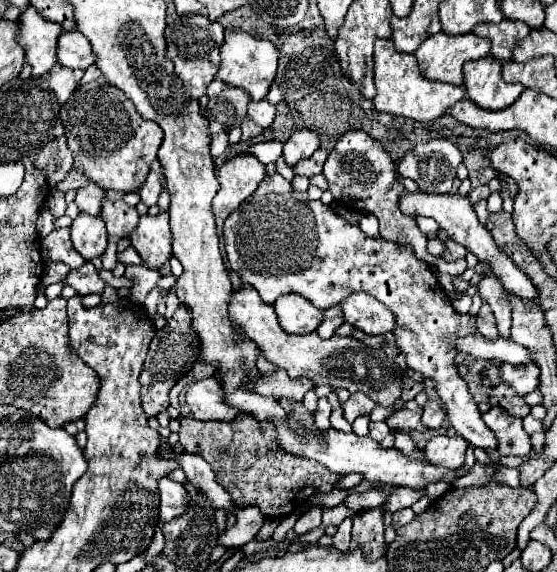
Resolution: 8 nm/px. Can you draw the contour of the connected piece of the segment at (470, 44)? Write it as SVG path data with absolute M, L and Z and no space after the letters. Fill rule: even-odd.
M436 33L432 37L428 37L418 49L416 49L416 59L418 59L418 67L420 67L420 73L430 79L430 81L440 81L440 83L452 83L452 85L462 85L464 79L462 79L462 65L466 61L472 61L472 59L482 59L482 57L488 57L490 55L490 41L474 35L474 33L468 33L468 35L446 35L446 33Z

